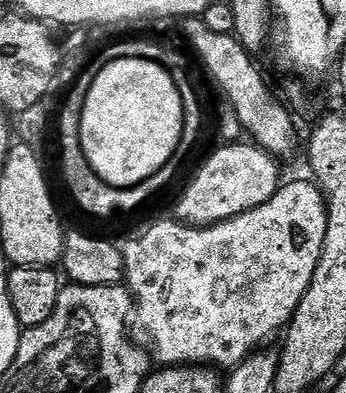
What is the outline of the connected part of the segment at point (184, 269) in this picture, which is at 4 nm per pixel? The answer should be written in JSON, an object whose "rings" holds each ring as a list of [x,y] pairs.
{"rings":[[[311,180],[308,181],[292,181],[289,185],[287,183],[281,184],[276,194],[268,202],[215,225],[196,228],[192,225],[181,224],[176,219],[170,219],[170,221],[160,221],[157,225],[150,226],[145,233],[130,238],[126,243],[123,242],[124,281],[128,292],[132,294],[134,317],[140,320],[140,325],[144,328],[144,337],[148,340],[149,346],[147,345],[147,348],[150,350],[151,360],[155,364],[157,361],[157,366],[196,367],[203,363],[205,366],[215,367],[217,370],[231,371],[237,365],[243,364],[265,343],[271,342],[268,340],[276,332],[279,334],[292,320],[298,303],[302,303],[302,295],[306,295],[306,291],[314,279],[314,271],[320,262],[328,230],[328,203],[324,200],[324,194],[321,193],[319,185]]]}

